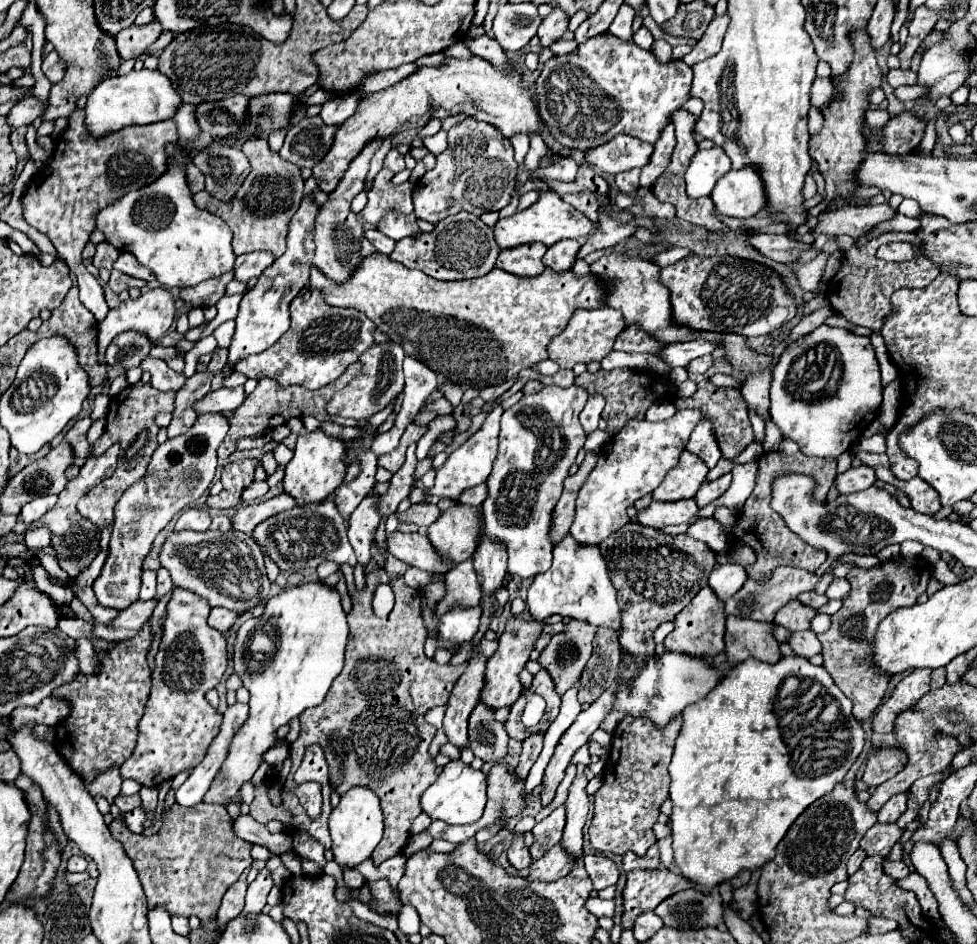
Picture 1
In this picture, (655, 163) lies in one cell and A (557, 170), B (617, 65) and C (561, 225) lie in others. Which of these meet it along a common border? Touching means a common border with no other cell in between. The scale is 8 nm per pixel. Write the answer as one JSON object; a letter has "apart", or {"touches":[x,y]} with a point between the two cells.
{"A":"apart","B":{"touches":[661,132]},"C":"apart"}

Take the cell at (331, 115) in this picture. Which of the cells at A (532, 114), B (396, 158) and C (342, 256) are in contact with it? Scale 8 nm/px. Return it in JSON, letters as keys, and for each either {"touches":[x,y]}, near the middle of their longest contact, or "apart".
{"A":{"touches":[350,115]},"B":"apart","C":"apart"}

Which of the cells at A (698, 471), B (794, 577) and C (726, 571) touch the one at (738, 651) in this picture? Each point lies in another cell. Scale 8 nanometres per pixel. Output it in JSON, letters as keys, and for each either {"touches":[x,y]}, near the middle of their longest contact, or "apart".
{"A":"apart","B":{"touches":[749,618]},"C":"apart"}

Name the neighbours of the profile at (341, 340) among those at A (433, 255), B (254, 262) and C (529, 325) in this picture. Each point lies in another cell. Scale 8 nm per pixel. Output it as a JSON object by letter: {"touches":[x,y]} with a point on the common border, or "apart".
{"A":"apart","B":"apart","C":{"touches":[344,307]}}

